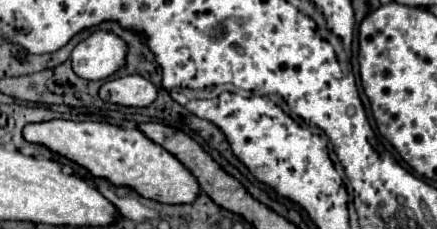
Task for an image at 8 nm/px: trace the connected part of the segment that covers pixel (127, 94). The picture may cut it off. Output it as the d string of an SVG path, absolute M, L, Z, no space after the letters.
M129 75L115 81L107 81L99 91L101 99L129 107L147 107L155 101L157 93L159 87L155 87L151 81L143 79L141 75Z

